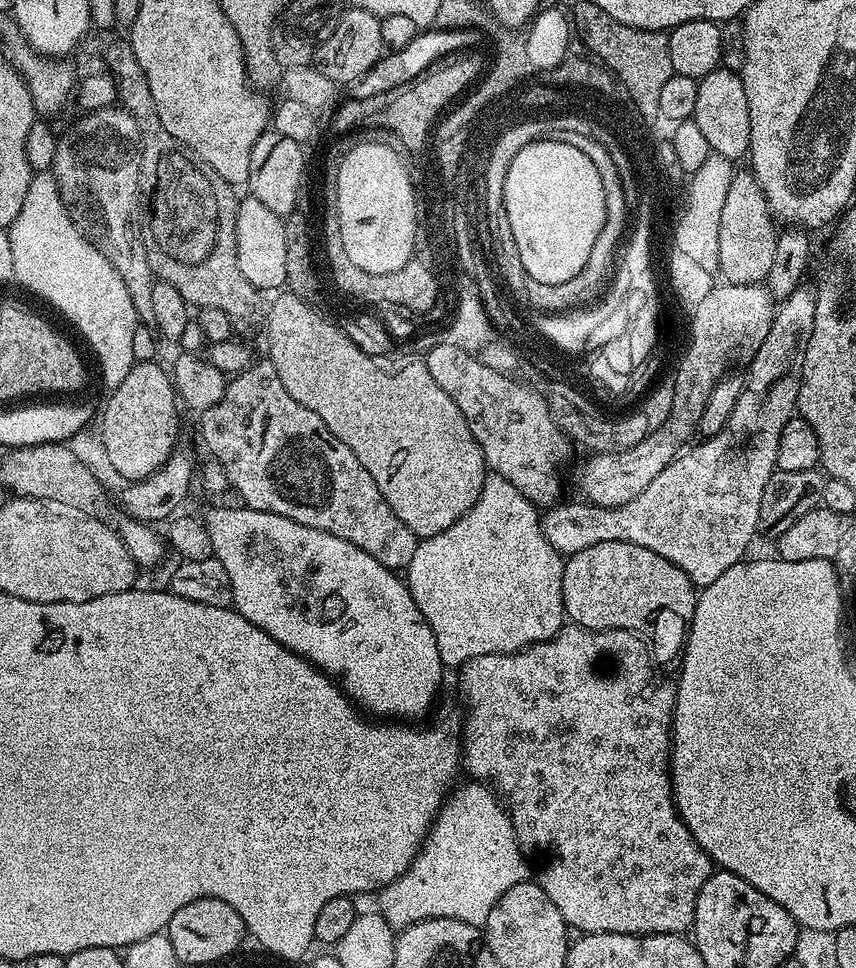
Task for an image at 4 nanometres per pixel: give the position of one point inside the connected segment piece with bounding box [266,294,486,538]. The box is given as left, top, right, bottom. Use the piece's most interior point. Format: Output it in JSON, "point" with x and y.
{"point":[410,435]}

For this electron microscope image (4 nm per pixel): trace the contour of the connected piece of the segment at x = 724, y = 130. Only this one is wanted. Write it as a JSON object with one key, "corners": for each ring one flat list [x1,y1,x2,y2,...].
{"corners":[[721,66,699,81,698,103,694,105,692,119,702,130,710,152,722,154,722,158,733,162,743,161,750,146,750,106,746,106,746,90,741,73]]}

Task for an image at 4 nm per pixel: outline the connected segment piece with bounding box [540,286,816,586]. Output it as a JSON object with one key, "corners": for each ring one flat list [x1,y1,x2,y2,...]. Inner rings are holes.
{"corners":[[799,286,785,300,779,301,770,334,766,334,766,342,762,342,760,349,752,355,747,365,744,389,726,426,717,436,701,439,701,444,693,443,687,450,681,451,675,460,668,463,666,470,662,470,662,474,658,474,658,478,654,478,654,482,638,494,638,498,622,506,603,508,587,502,560,502,549,507,540,521,546,542,550,542,550,546,554,546,554,550,564,558,590,546,598,546,598,542,630,542,634,546,646,546,646,550,654,550,654,554,678,566,697,586,713,584,726,574,726,570,730,570,730,566,741,563,745,559,744,551,752,544,752,535,757,535,760,527,762,490,766,490,766,482,770,482,773,472,777,471,778,442,782,438,782,430,797,411,796,399,800,393,806,346,814,330,815,309,816,294,811,287]]}

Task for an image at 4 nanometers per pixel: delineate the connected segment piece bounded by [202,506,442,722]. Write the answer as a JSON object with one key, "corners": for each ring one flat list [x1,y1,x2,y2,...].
{"corners":[[247,506,239,507,212,508,202,516,204,528,210,534,212,555,222,562,222,566,226,566,226,574,230,574,232,607,242,614,242,618,254,622,254,626,258,626,258,630,266,630,266,634,270,634,270,638,274,638,279,644,286,646,303,660,309,660,321,672,333,678,339,678,342,681,344,695,352,701,357,709,363,710,369,717,395,718,400,722,416,722,419,721,416,720,419,716,426,715,425,717,427,717,433,711,432,699,435,698,436,691,440,688,442,665,438,654,436,635,430,630,426,618,422,618,407,583,401,577,399,580,396,577,399,575,393,569,382,566,382,562,370,558,370,554,366,554,366,550,358,550,358,546,354,546,342,538,334,538,334,534,326,534,326,530,314,530,310,526,302,526,302,522,282,518,282,514,254,510]]}

